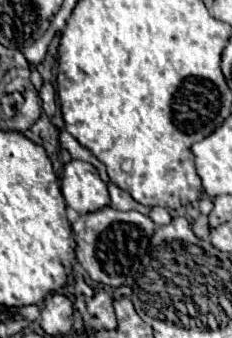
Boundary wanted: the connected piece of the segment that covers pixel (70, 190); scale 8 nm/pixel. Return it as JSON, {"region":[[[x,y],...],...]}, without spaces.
{"region":[[[70,161],[62,173],[62,193],[76,213],[84,215],[110,205],[106,183],[98,177],[94,165],[86,161]]]}

